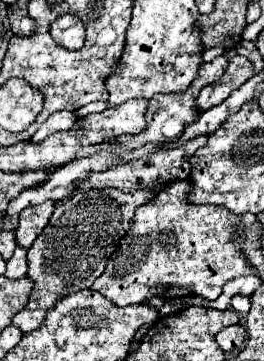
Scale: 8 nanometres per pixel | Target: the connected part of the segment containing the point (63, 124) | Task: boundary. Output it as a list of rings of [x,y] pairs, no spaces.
[[[56,111],[54,115],[50,115],[48,123],[52,127],[56,127],[56,131],[68,131],[76,123],[76,113],[74,111]]]

